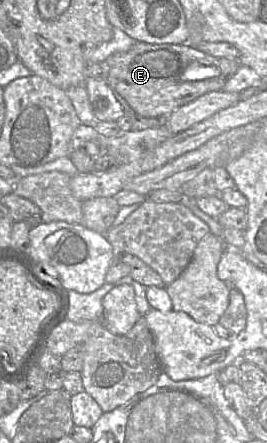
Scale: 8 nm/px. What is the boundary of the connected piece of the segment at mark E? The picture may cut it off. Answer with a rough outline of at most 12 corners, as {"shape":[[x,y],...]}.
{"shape":[[135,41],[103,79],[163,119],[239,65],[190,44]]}

